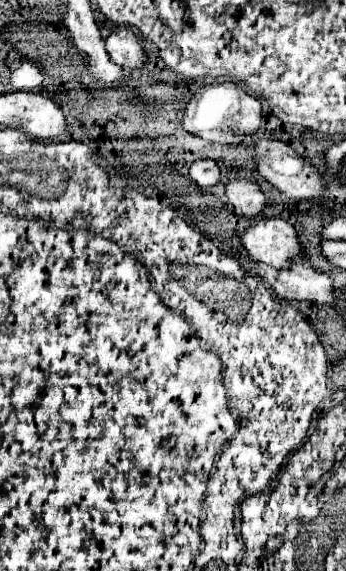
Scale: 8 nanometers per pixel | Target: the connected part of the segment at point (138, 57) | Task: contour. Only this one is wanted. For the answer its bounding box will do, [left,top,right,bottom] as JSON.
[106,28,144,70]

